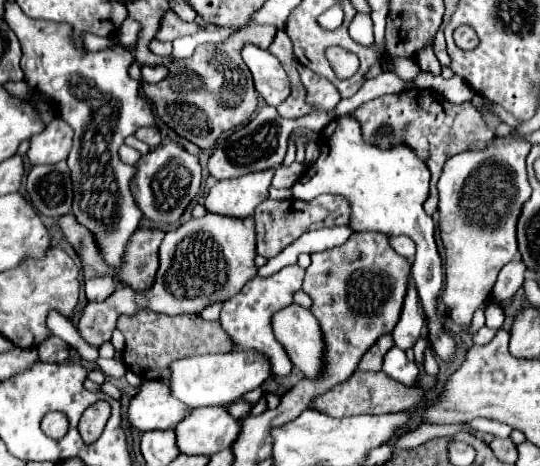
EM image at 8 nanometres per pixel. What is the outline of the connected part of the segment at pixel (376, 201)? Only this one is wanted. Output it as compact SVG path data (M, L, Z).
M349 115L337 117L335 121L331 121L323 129L321 139L319 139L319 149L321 149L321 155L319 155L317 163L309 165L305 169L305 173L301 175L301 179L291 187L293 197L301 199L301 201L311 201L321 193L343 195L351 203L351 211L353 213L351 213L349 227L353 227L355 231L401 233L401 235L407 235L407 237L411 237L415 241L417 251L415 251L415 261L413 261L413 267L411 267L411 277L413 277L413 281L417 285L417 291L419 291L419 301L421 301L421 311L423 311L425 321L427 321L429 341L431 341L431 347L433 347L433 351L435 351L435 355L439 359L443 359L445 363L453 361L455 355L457 355L459 343L457 343L455 335L451 335L445 329L445 317L439 315L439 299L441 299L441 291L443 291L443 285L445 285L443 261L439 257L439 251L437 251L437 245L435 245L435 237L433 237L433 231L435 231L433 219L423 209L423 203L429 197L429 169L427 169L427 165L421 159L417 159L417 155L409 147L393 147L393 149L381 151L381 149L377 149L373 145L367 145L363 141L363 137L361 137L361 127Z

